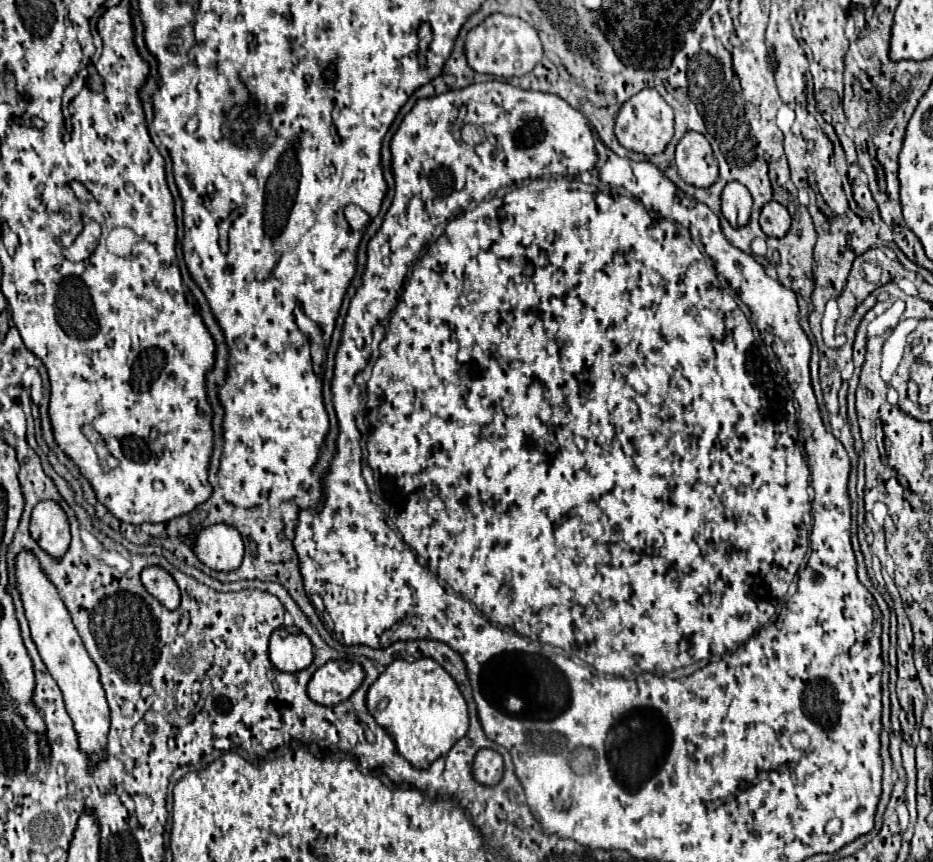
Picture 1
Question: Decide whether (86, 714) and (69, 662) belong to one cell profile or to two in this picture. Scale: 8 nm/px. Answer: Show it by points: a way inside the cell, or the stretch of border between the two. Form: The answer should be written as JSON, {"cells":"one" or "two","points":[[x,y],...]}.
{"cells":"one","points":[[78,674]]}

